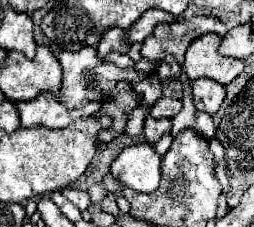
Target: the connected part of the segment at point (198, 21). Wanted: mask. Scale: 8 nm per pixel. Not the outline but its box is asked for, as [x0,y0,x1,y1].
[141,16,227,64]

